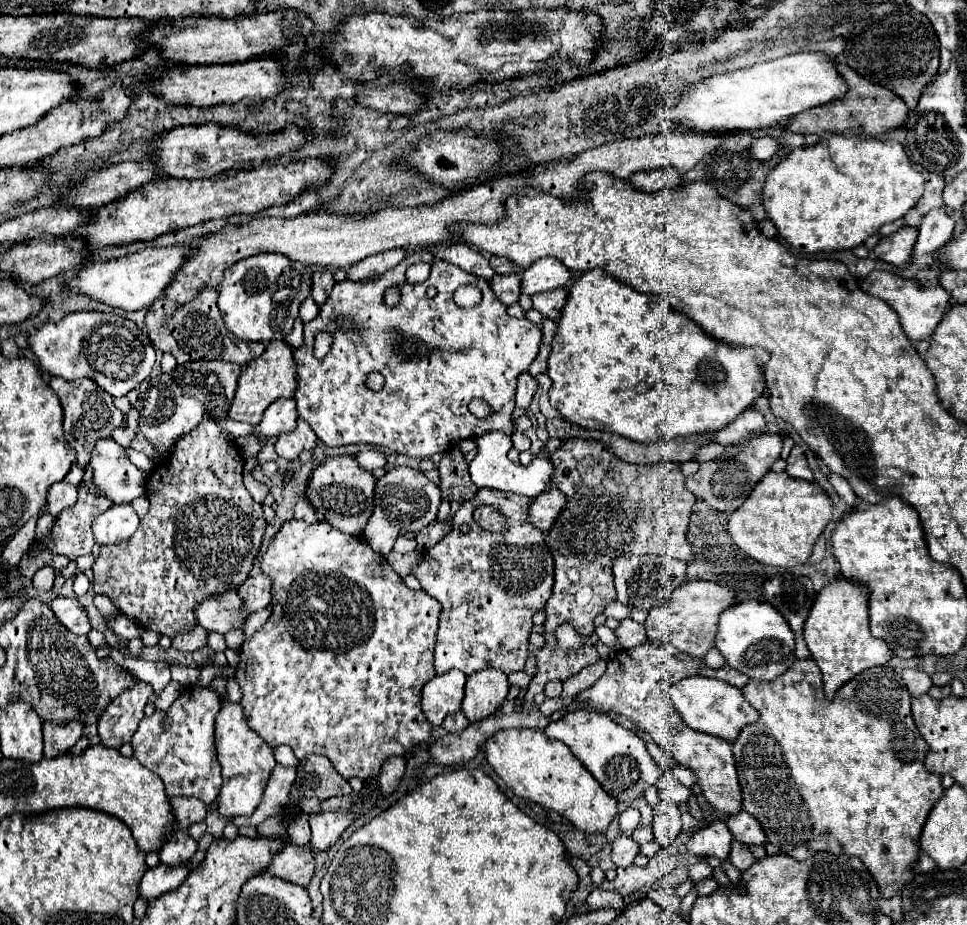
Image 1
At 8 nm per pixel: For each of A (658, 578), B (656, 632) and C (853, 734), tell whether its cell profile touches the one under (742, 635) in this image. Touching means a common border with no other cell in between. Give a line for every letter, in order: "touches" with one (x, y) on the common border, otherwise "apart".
A: apart
B: touches (717, 622)
C: touches (774, 678)

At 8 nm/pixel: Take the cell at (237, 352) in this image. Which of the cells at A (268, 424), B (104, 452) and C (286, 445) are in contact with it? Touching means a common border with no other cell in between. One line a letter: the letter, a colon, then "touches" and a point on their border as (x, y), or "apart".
A: apart
B: apart
C: apart

